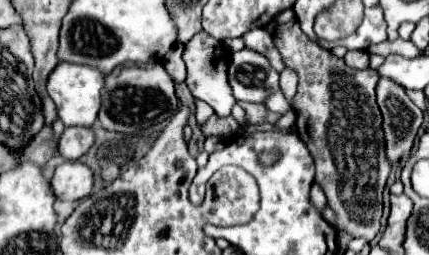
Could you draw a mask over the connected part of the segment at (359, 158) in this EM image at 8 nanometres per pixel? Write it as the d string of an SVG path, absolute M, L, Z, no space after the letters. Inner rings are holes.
M291 19L291 21L285 23L285 25L279 25L279 27L275 29L275 33L273 33L273 41L275 41L277 49L281 51L285 65L287 65L287 67L293 67L293 69L299 73L299 87L297 87L297 95L293 97L293 109L295 109L295 113L297 113L297 123L295 123L295 127L297 127L299 137L303 139L303 143L307 145L307 149L311 151L311 155L313 155L313 159L315 159L315 183L319 183L321 189L323 189L325 195L327 195L329 207L331 207L333 213L335 213L335 227L337 227L337 231L339 231L339 233L351 233L353 237L373 239L373 237L379 233L379 227L381 227L381 225L379 225L381 213L383 213L381 193L383 193L385 181L387 181L389 171L391 171L391 163L389 163L387 153L385 153L385 137L383 137L383 127L381 127L381 111L379 111L379 105L377 105L377 101L375 101L375 85L377 85L377 81L379 81L375 69L369 67L369 69L361 69L361 71L359 71L359 69L347 67L343 59L335 57L331 51L319 47L315 41L311 41L309 37L305 37L305 33L301 31L301 27L297 25L297 19Z

